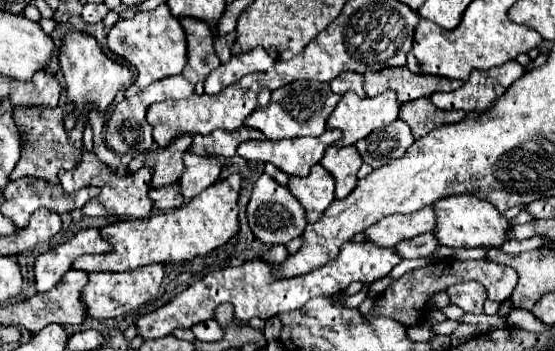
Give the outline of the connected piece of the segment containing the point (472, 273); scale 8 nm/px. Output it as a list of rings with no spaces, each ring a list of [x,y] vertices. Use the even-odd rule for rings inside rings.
[[[440,259],[424,269],[416,269],[416,271],[408,271],[406,275],[402,275],[400,279],[396,279],[382,295],[376,297],[374,301],[374,307],[370,309],[370,313],[366,317],[388,317],[388,319],[394,319],[406,327],[412,327],[412,325],[418,325],[420,319],[426,319],[428,315],[428,301],[432,295],[440,293],[440,291],[446,291],[448,287],[456,285],[456,283],[464,283],[464,281],[478,281],[486,287],[486,293],[488,293],[488,299],[490,301],[496,301],[496,303],[504,303],[516,281],[518,281],[518,275],[512,267],[506,267],[506,265],[498,265],[498,263],[490,263],[486,259],[480,259],[480,261],[458,261],[458,259]]]

